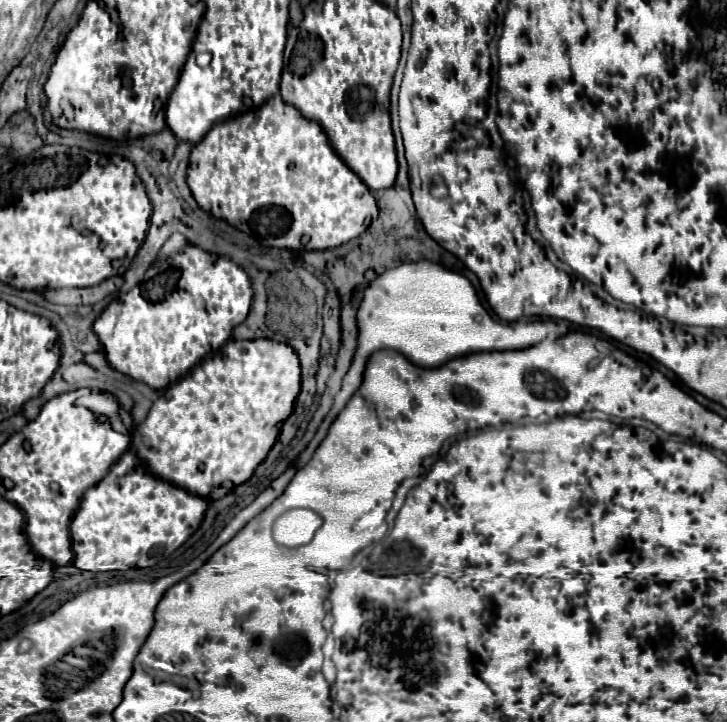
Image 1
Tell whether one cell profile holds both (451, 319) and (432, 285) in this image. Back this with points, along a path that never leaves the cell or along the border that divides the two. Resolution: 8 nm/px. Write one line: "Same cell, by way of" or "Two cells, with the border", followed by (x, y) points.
Same cell, by way of (459, 314)

